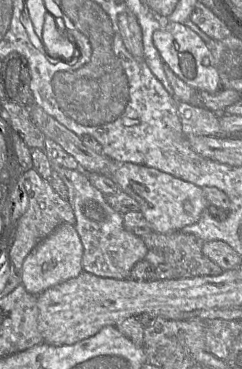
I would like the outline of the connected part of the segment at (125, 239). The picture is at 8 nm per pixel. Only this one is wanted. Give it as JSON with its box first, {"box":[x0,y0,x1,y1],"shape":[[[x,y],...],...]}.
{"box":[52,165,148,278],"shape":[[[52,165],[52,171],[58,174],[68,191],[67,200],[75,216],[74,227],[83,245],[82,269],[102,278],[129,278],[131,269],[145,258],[148,249],[141,237],[124,228],[123,214],[110,207],[105,195],[89,182],[81,170]]]}

